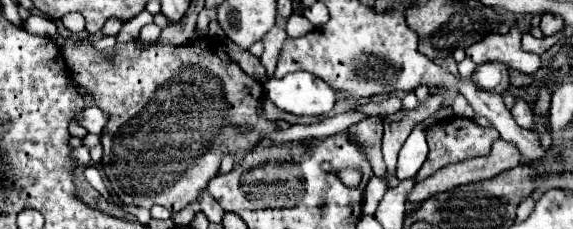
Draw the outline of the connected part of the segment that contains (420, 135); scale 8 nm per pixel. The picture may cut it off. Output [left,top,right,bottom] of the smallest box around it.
[397,105,453,179]

